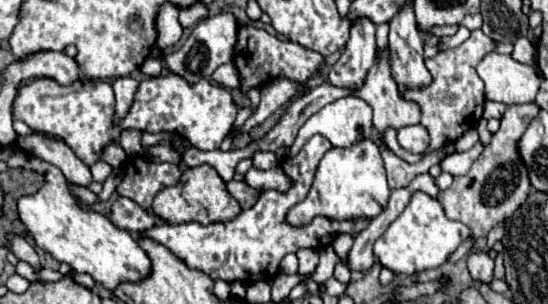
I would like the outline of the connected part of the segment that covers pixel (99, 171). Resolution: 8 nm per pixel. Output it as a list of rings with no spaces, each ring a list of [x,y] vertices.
[[[97,161],[97,165],[91,167],[91,173],[93,173],[93,179],[103,183],[109,175],[111,175],[111,167],[105,163],[105,161]]]

